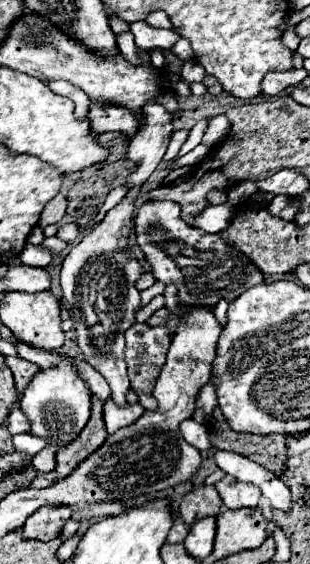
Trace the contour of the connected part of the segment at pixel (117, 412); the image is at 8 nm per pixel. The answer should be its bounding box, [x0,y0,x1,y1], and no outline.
[103,398,143,434]

